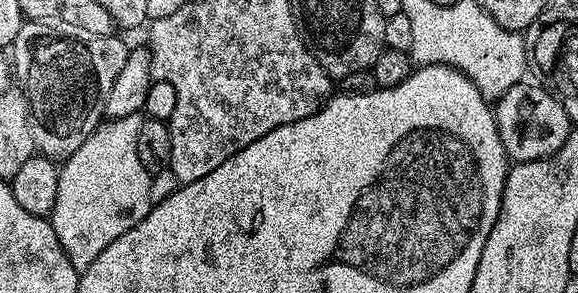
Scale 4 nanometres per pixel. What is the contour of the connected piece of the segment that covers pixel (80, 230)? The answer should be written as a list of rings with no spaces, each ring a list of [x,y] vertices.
[[[133,113],[127,117],[116,117],[103,120],[98,130],[78,148],[71,157],[61,162],[56,187],[56,207],[48,218],[50,226],[56,231],[56,239],[60,239],[60,247],[64,247],[64,255],[79,271],[87,269],[124,231],[136,227],[144,215],[148,215],[151,207],[150,179],[152,174],[140,163],[140,155],[136,155],[136,135],[140,135],[140,127],[144,120],[142,113]]]

